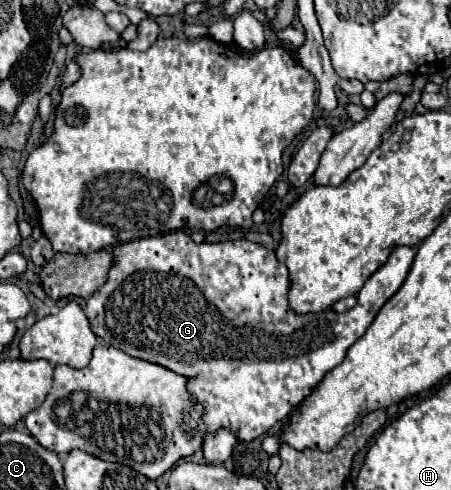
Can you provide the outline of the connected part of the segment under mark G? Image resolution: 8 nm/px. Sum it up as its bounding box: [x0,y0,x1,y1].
[86,230,416,442]

